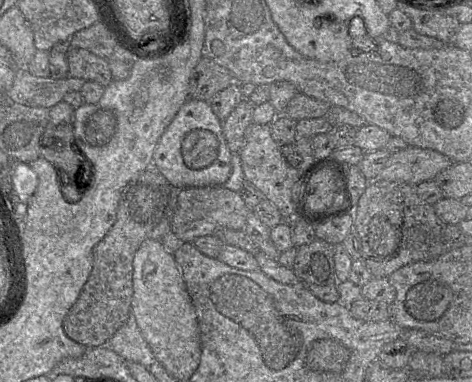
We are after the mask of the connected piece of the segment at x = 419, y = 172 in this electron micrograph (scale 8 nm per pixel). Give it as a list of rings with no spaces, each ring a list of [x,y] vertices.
[[[408,146],[391,154],[378,179],[418,185],[424,181],[434,180],[452,164],[450,158],[438,151]]]

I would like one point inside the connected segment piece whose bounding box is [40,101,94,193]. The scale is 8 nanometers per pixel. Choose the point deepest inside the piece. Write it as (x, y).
(57, 145)

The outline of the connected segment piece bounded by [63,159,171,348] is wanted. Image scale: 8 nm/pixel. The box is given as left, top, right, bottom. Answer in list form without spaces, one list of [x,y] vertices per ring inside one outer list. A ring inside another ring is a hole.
[[[152,159],[152,165],[149,165],[139,176],[134,178],[129,182],[129,184],[124,188],[124,191],[122,193],[118,211],[117,211],[117,219],[111,229],[108,231],[108,233],[104,236],[104,238],[96,245],[93,252],[93,267],[92,271],[89,275],[89,278],[87,282],[85,283],[78,299],[72,306],[72,308],[67,313],[64,322],[63,322],[63,328],[66,333],[66,335],[72,339],[73,341],[80,343],[87,348],[97,348],[106,346],[109,343],[109,340],[114,335],[114,333],[126,322],[128,319],[130,312],[131,312],[131,300],[133,296],[133,259],[136,251],[142,244],[142,242],[149,238],[150,231],[155,227],[155,225],[158,223],[158,221],[163,217],[169,217],[170,216],[170,222],[171,222],[171,211],[170,211],[170,196],[171,196],[171,184],[169,181],[160,173],[160,171],[157,169],[156,166],[153,165],[153,159]]]

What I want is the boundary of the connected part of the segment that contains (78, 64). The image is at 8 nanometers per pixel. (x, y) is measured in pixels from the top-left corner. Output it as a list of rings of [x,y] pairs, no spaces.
[[[83,48],[68,51],[68,77],[94,81],[106,87],[112,80],[107,59],[101,58]]]

